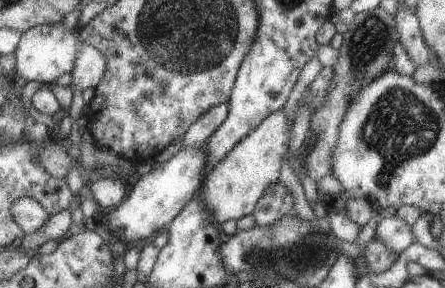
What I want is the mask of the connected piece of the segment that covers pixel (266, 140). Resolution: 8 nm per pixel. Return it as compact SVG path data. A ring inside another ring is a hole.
M286 111L272 113L257 129L254 129L239 145L236 145L208 174L200 191L206 209L214 215L214 223L238 220L256 212L260 199L268 187L280 179L282 159L291 145L291 130L294 122L288 119Z

